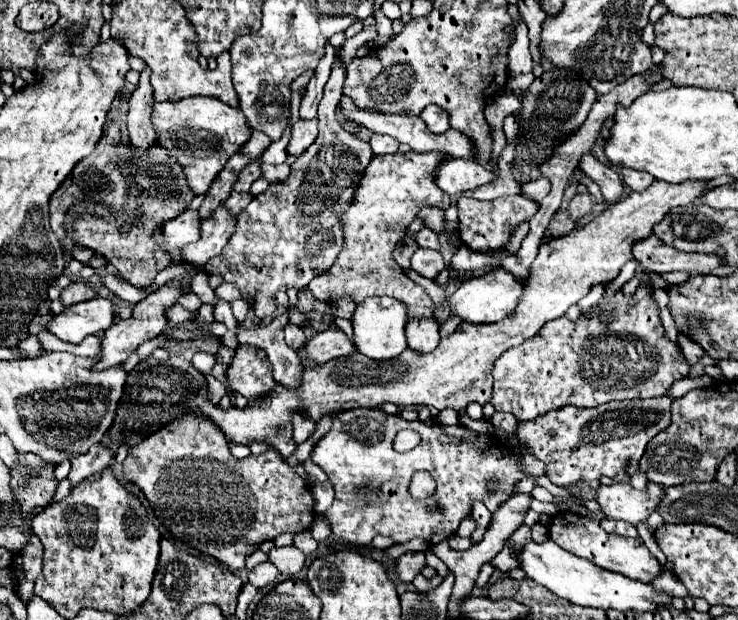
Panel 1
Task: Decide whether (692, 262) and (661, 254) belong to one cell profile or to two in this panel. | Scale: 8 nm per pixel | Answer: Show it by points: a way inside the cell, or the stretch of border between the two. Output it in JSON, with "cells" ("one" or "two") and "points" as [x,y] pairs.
{"cells":"one","points":[[675,264]]}

